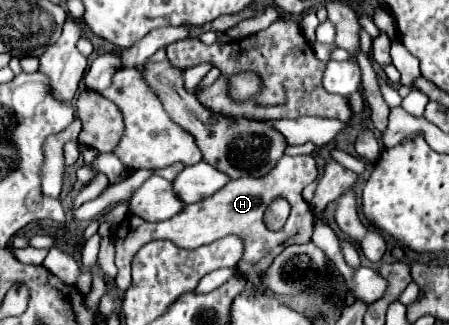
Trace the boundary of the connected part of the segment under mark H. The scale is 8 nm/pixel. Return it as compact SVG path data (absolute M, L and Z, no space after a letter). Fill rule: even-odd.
M300 154L300 156L282 156L278 164L264 176L264 178L240 178L232 180L224 186L224 190L218 190L212 198L206 198L196 204L188 204L180 216L148 224L144 220L130 218L126 222L126 236L120 238L120 228L114 234L114 246L116 246L116 266L118 276L116 284L122 292L130 288L130 270L132 270L132 258L136 256L138 248L152 242L152 238L164 238L172 240L180 248L200 248L204 244L210 244L222 236L228 236L230 232L238 232L246 240L246 254L250 254L250 282L256 282L258 290L268 290L266 286L266 272L272 266L272 260L296 238L300 232L308 232L308 240L314 230L314 214L310 204L302 198L302 190L318 176L316 162L312 156ZM286 198L290 202L290 216L286 226L280 232L270 232L264 226L264 212L270 206L272 200ZM224 220L224 230L222 230Z

